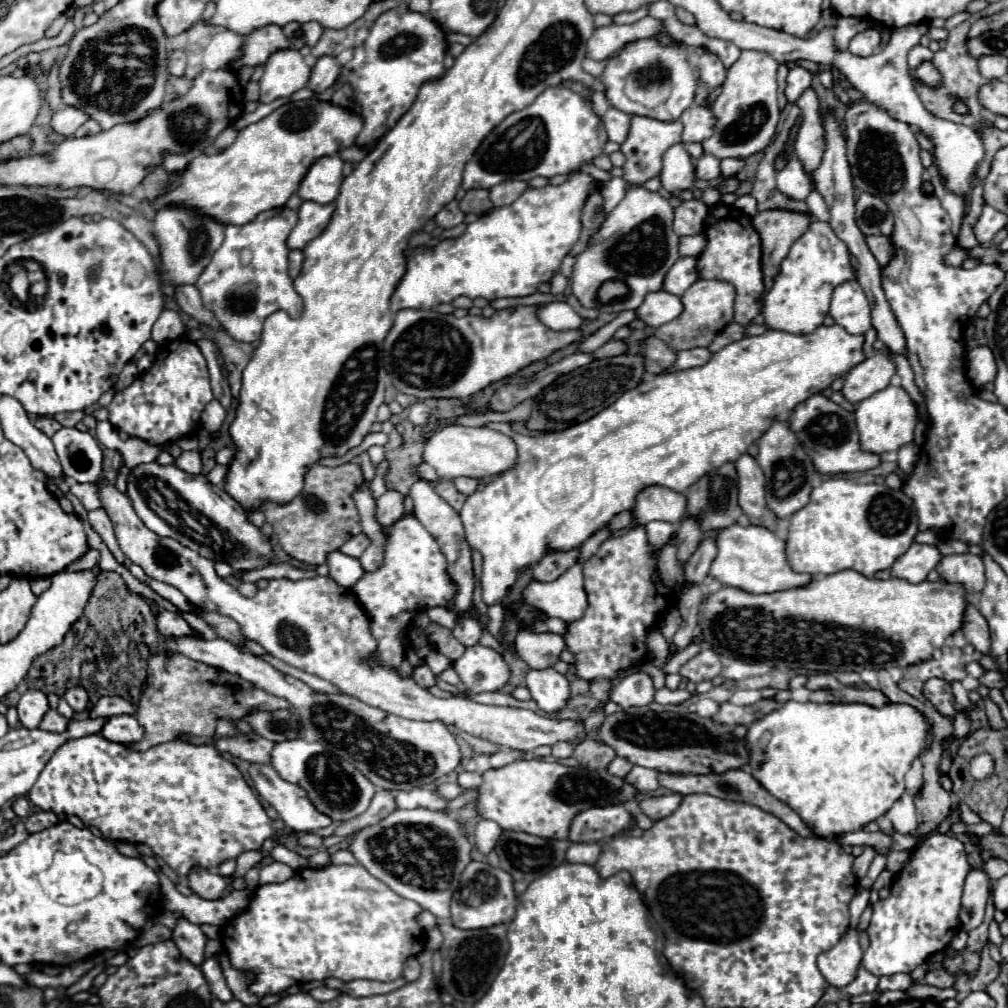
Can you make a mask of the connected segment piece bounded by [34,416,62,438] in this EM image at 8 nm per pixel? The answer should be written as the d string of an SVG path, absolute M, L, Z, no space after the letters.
M38 416L38 418L34 418L34 424L36 424L36 428L40 428L48 438L62 428L62 426L60 426L54 418L50 418L50 416Z

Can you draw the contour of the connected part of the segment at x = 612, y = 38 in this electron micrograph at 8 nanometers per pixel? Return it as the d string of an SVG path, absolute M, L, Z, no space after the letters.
M646 16L634 24L612 24L612 26L596 28L592 38L586 42L586 56L592 60L604 60L612 52L622 48L626 42L648 38L664 28L666 28L664 22L652 16Z

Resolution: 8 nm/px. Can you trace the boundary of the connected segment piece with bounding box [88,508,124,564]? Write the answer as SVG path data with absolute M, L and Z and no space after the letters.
M98 508L98 510L88 512L88 520L90 520L92 528L100 534L102 542L110 548L110 552L114 554L114 558L116 558L120 564L124 564L124 554L120 552L120 548L118 548L118 544L116 544L114 526L112 526L112 520L108 518L108 514L106 514L102 508Z

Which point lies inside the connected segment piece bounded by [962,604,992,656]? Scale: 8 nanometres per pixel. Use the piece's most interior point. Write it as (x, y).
(976, 629)

